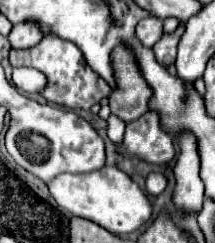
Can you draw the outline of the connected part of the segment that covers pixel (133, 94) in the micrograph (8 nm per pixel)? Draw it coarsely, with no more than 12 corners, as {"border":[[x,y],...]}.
{"border":[[133,48],[111,52],[111,114],[123,122],[149,110],[153,92]]}

